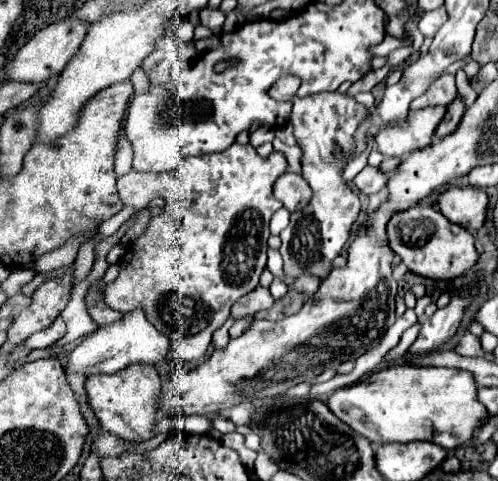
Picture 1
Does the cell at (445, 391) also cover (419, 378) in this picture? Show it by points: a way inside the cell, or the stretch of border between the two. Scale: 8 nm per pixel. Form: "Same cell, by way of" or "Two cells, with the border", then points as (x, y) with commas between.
Same cell, by way of (432, 383)

